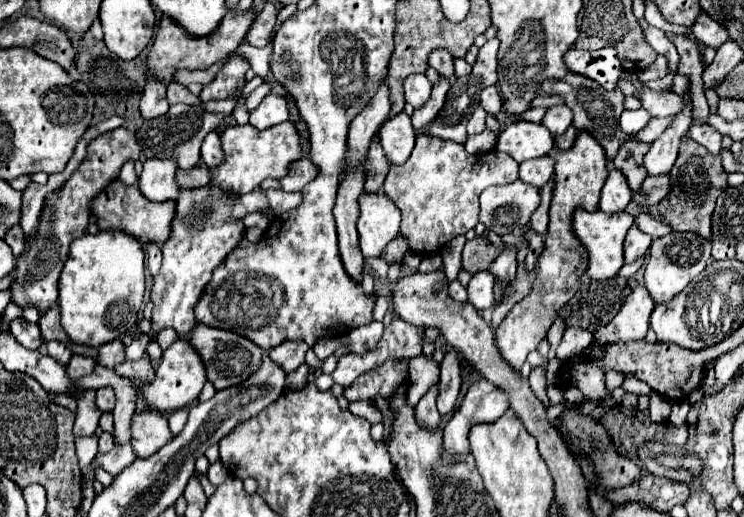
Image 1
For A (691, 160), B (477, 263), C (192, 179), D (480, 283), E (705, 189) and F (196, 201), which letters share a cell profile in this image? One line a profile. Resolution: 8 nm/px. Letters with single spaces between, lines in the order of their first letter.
A E
B
C
D
F

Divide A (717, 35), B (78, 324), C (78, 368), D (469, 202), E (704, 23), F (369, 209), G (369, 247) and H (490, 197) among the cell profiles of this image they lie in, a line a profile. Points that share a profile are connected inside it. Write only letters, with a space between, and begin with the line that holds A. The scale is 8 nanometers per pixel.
A E
B
C
D
F G
H

